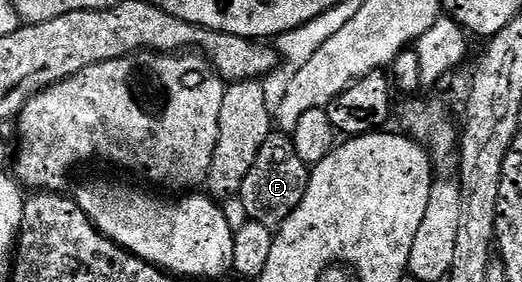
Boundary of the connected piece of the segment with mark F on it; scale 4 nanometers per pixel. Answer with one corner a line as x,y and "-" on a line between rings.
279,130
272,131
266,142
262,142
262,150
258,150
258,158
254,158
246,182
242,182
238,198
242,206
246,206
248,219
273,230
279,229
302,202
309,175
310,166
298,156
293,137

